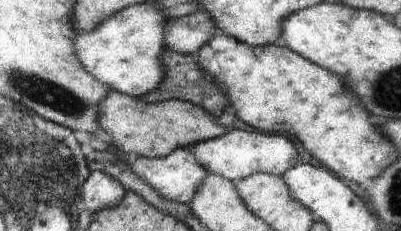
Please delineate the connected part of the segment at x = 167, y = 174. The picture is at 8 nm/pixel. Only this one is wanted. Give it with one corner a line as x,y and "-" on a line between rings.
191,147
172,151
170,155
160,158
138,157
134,163
128,163
128,166
137,175
144,177
153,186
153,189
161,194
161,197
187,205
197,195
205,177
212,174
199,163

